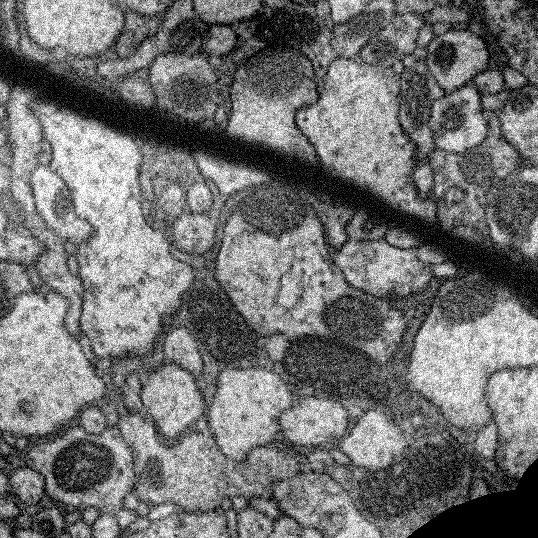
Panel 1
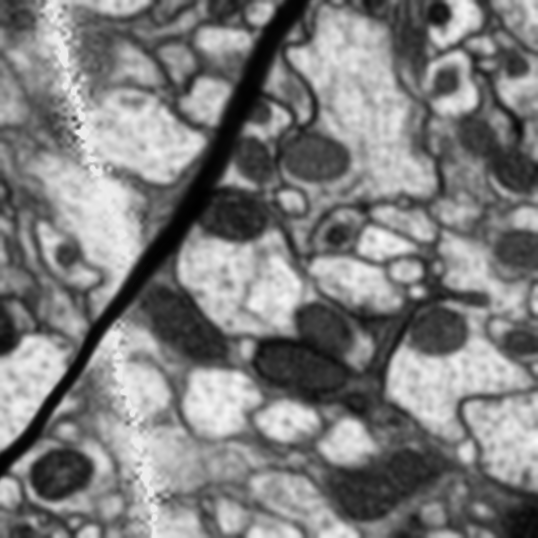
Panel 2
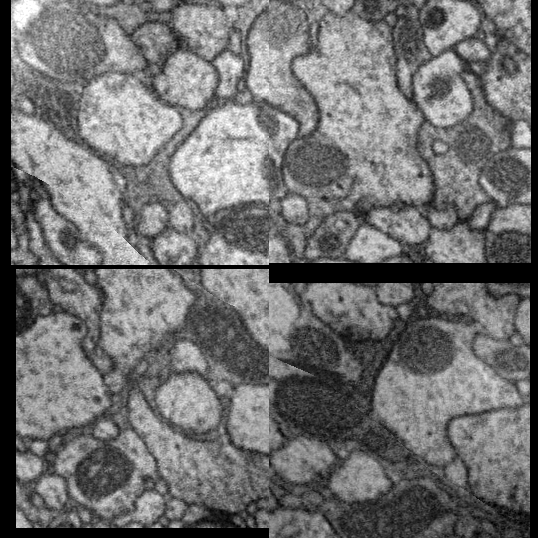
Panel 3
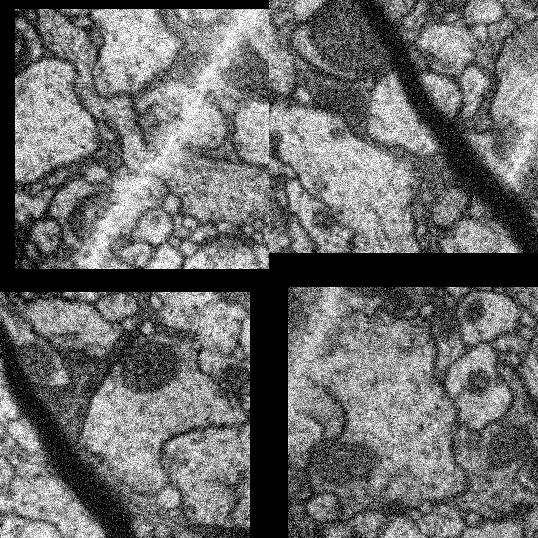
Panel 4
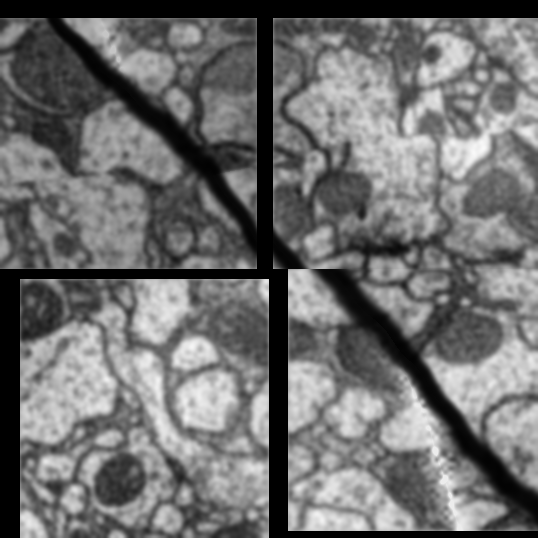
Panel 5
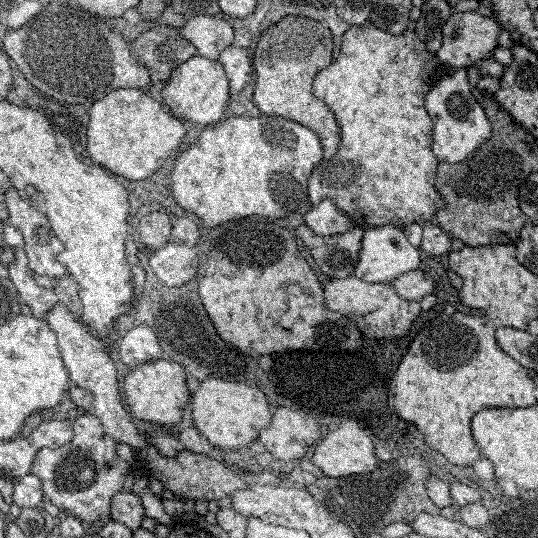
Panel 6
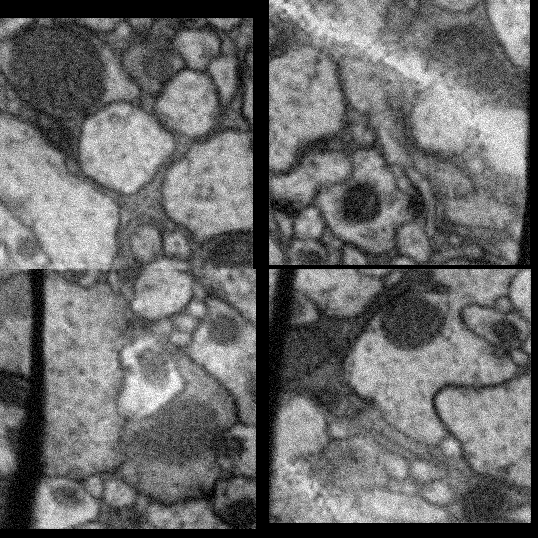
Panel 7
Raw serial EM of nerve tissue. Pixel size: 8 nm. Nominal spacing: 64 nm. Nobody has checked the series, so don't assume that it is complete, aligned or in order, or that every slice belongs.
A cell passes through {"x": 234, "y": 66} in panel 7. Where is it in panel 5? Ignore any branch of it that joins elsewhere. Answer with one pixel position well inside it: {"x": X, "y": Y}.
{"x": 179, "y": 102}

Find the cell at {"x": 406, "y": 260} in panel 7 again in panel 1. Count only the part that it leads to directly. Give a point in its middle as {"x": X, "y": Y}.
{"x": 105, "y": 530}

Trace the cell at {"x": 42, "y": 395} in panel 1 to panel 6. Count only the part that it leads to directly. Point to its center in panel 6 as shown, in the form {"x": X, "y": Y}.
{"x": 0, "y": 376}

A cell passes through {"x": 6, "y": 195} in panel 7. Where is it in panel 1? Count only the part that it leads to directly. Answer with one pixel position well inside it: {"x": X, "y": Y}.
{"x": 130, "y": 282}

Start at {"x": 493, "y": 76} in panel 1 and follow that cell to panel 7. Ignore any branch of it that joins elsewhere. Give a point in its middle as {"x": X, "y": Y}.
{"x": 183, "y": 322}

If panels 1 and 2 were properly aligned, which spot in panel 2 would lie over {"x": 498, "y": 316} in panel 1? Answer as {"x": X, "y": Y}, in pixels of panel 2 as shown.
{"x": 467, "y": 352}

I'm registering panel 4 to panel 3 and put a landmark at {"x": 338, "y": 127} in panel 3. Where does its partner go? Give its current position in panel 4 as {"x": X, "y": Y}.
{"x": 366, "y": 426}

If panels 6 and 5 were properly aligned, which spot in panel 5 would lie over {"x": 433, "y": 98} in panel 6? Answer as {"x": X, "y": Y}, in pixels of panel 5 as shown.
{"x": 407, "y": 119}

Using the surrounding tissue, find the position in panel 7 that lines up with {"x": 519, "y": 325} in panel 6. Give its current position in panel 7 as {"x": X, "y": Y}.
{"x": 487, "y": 303}

